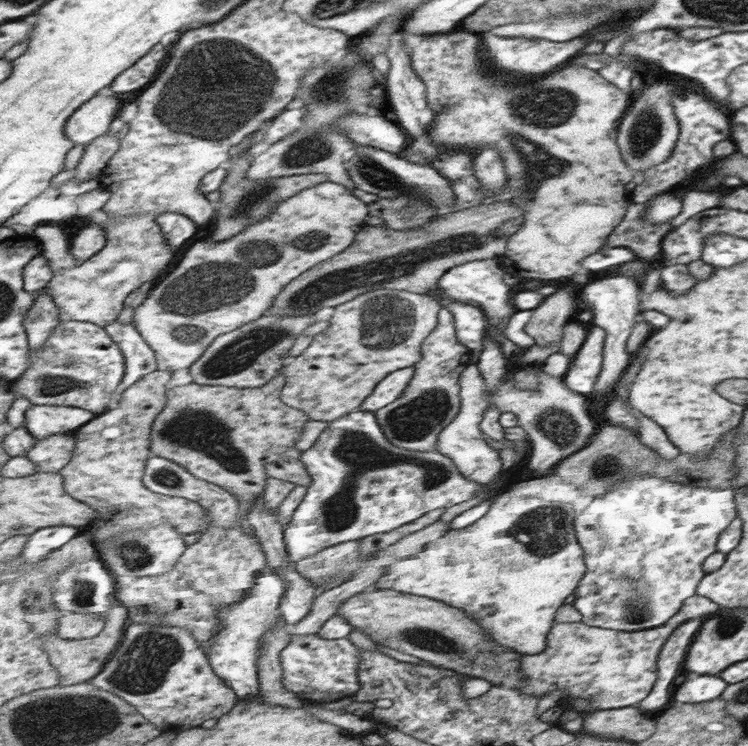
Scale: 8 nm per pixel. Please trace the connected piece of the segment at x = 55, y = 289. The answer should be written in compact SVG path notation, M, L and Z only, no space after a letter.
M100 210L86 218L88 225L102 225L107 230L108 242L102 252L72 270L54 272L50 259L42 254L32 260L24 270L28 291L38 293L46 286L60 308L63 322L93 322L108 326L122 316L131 294L142 285L158 278L160 272L174 260L174 248L168 246L164 232L157 222L158 214L134 214L114 218L110 212Z

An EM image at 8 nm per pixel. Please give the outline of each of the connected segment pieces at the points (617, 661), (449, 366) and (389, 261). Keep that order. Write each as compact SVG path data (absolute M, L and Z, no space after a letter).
M692 595L682 603L680 612L674 614L664 626L646 630L635 630L634 632L624 632L620 630L604 630L604 627L586 626L586 623L574 622L574 624L560 624L556 630L552 630L552 642L549 642L544 653L538 655L524 655L521 659L521 682L523 686L518 689L526 695L536 697L537 701L552 692L552 690L564 690L561 703L576 698L584 697L591 702L593 709L610 710L614 708L625 708L636 706L648 693L652 691L657 680L657 661L666 638L678 628L682 622L698 618L698 616L708 617L716 613L720 606L712 602L710 598Z
M440 310L439 325L423 342L422 359L414 366L414 376L393 403L376 410L380 426L392 446L413 451L432 453L438 448L439 434L451 424L460 412L459 377L470 363L471 354L456 338L455 316L452 311Z
M493 201L481 203L459 211L443 212L434 218L422 229L412 231L396 231L382 226L366 226L356 234L354 244L336 257L328 258L328 261L320 265L312 266L302 276L290 281L274 305L267 311L272 316L313 316L323 308L332 308L345 305L357 297L360 298L367 292L380 289L391 291L403 290L418 294L428 293L434 287L440 287L440 281L448 269L464 264L468 261L480 259L494 259L507 252L507 245L512 236L521 230L526 224L524 209L515 206L512 202Z

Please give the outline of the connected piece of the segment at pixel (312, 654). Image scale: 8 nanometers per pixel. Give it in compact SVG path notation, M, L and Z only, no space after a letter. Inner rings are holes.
M318 634L291 635L291 642L282 651L285 688L312 705L337 702L354 695L361 688L358 667L359 650L348 637L328 640Z

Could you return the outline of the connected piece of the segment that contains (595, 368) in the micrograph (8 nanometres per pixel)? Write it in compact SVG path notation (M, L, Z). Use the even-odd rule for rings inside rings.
M588 325L587 333L580 350L570 360L567 373L568 386L580 394L590 396L599 380L603 365L603 345L606 332L603 327Z

